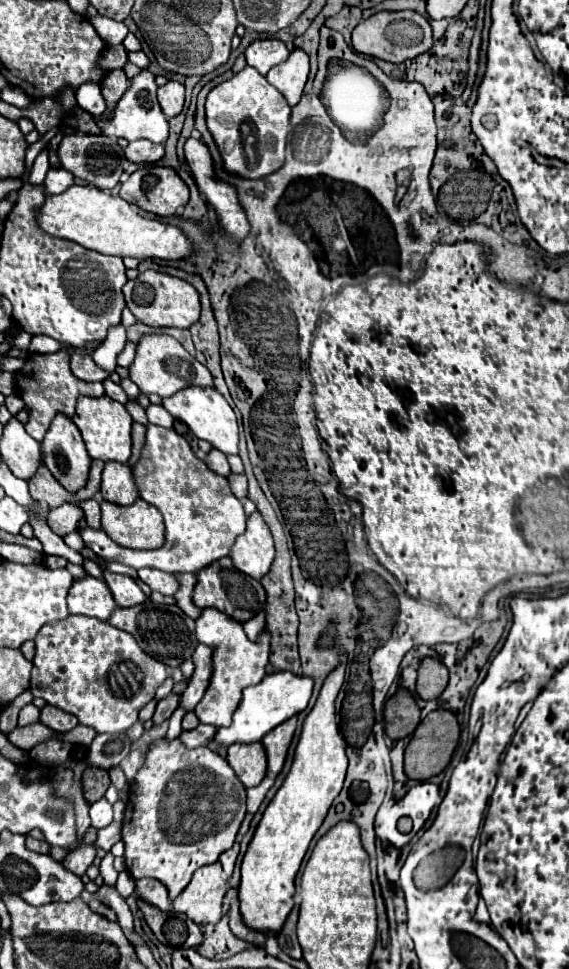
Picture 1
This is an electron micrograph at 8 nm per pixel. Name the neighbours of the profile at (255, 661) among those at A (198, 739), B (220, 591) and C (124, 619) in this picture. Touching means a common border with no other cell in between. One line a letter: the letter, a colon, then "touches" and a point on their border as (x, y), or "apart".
A: touches (208, 724)
B: touches (223, 613)
C: touches (195, 632)

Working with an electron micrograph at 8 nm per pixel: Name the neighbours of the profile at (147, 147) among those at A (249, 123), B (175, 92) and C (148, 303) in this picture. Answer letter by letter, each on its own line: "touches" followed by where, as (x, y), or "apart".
A: apart
B: apart
C: apart

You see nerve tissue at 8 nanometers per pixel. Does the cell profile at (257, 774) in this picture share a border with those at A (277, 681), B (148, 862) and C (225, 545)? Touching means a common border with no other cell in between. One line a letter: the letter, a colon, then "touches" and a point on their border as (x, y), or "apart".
A: touches (242, 743)
B: touches (233, 771)
C: apart

